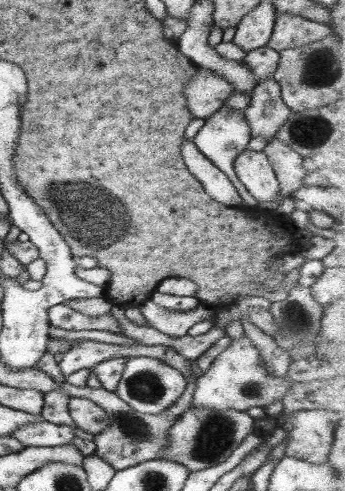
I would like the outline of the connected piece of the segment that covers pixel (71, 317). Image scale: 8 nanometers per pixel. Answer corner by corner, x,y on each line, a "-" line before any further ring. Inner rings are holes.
60,303
48,308
47,314
55,328
62,328
63,330
106,330
113,334
123,334
119,322
112,313
90,317
73,310
65,303

